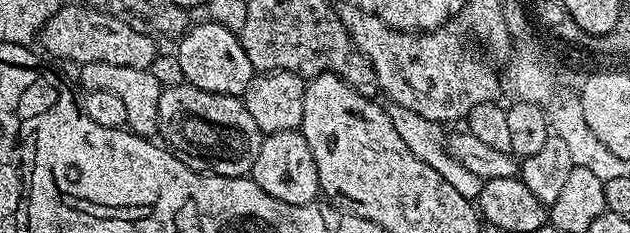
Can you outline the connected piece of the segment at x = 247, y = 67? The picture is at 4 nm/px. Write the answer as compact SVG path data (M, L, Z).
M209 20L191 25L190 29L177 39L176 53L184 68L184 76L189 85L204 88L204 92L227 94L233 98L245 95L250 87L256 71L252 68L252 60L244 53L239 35L228 28L220 28L220 24Z

